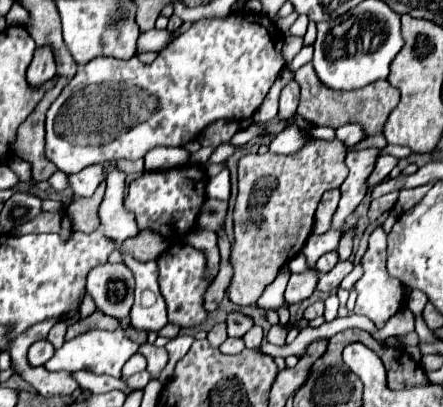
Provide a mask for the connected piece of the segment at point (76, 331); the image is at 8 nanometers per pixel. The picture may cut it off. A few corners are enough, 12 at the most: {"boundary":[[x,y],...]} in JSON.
{"boundary":[[94,311],[68,327],[66,341],[92,329],[118,329],[118,319]]}

